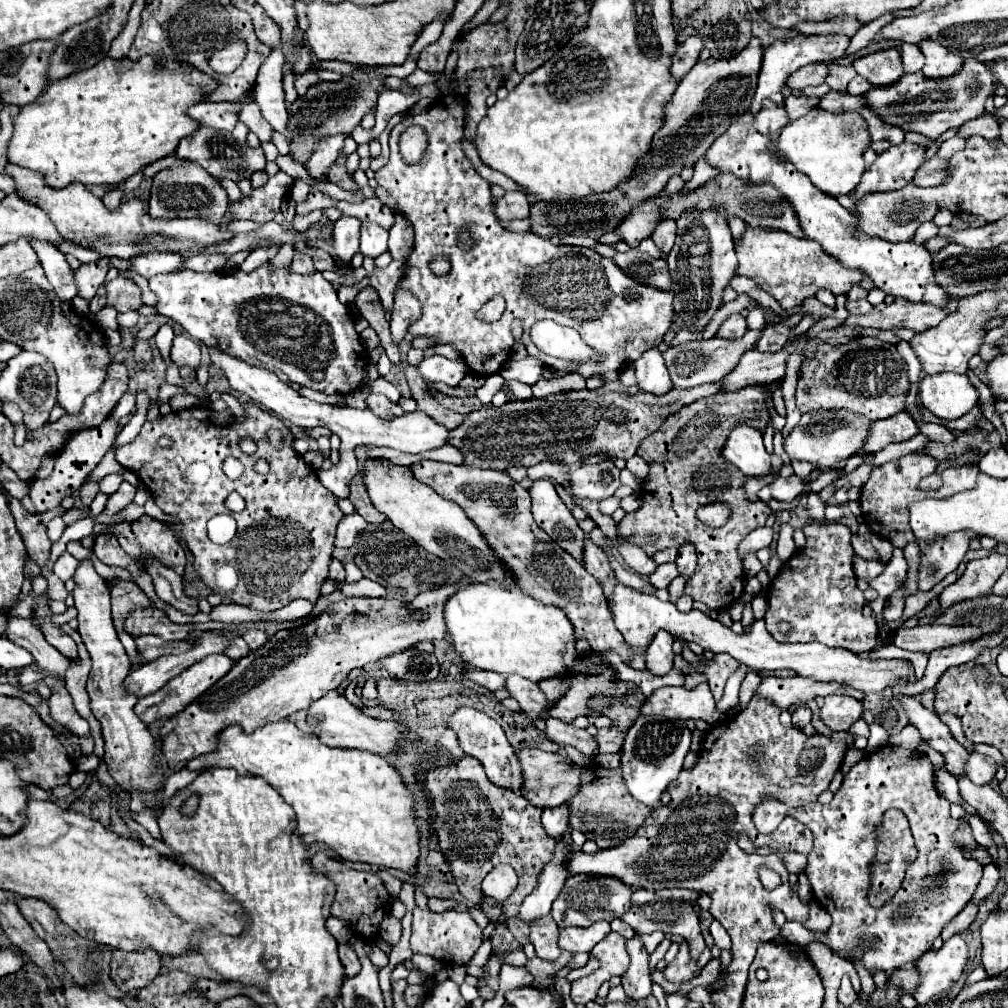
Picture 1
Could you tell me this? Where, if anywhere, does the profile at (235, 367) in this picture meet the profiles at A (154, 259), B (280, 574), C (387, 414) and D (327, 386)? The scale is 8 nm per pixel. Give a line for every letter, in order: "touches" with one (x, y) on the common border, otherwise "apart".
A: apart
B: touches (325, 486)
C: touches (382, 418)
D: touches (248, 364)

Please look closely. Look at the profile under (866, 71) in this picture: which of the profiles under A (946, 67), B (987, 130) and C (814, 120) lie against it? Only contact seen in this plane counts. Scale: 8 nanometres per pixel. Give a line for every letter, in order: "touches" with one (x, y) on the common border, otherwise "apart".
A: apart
B: apart
C: apart

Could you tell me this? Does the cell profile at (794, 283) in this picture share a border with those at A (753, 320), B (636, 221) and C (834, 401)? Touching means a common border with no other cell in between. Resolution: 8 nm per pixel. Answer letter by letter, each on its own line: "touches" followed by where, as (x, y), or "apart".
A: apart
B: touches (777, 230)
C: apart

